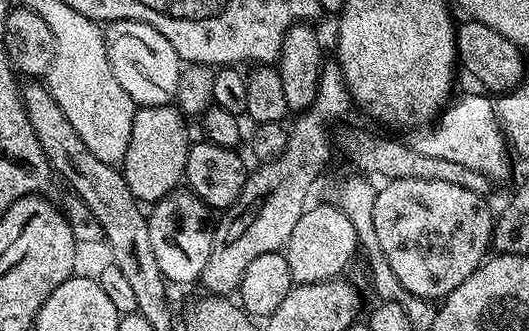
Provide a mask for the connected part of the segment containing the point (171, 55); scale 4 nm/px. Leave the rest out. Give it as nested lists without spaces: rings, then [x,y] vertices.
[[[133,19],[109,23],[103,28],[103,33],[106,57],[110,61],[114,81],[118,81],[118,85],[122,85],[122,89],[126,89],[126,93],[130,93],[132,100],[140,107],[169,106],[178,93],[182,66],[174,45],[170,45],[158,29]]]

